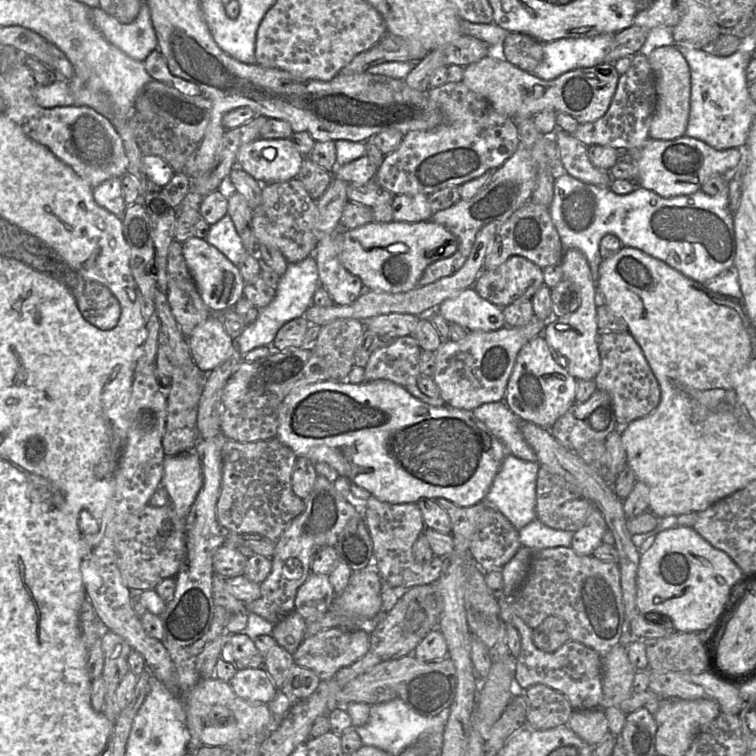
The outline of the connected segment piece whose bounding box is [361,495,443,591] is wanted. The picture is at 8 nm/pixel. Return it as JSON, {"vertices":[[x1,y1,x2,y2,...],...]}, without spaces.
{"vertices":[[371,495,361,506,373,543,373,565,382,580,401,591,417,585,435,583,442,571,443,558,434,556,429,563,418,563,413,546,425,529,421,511,416,503,392,504]]}

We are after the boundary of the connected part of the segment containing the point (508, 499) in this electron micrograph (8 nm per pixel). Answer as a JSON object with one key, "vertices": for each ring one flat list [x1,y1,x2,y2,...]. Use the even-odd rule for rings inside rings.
{"vertices":[[508,454,486,495,487,504,501,512,519,531,536,519,536,485,538,462,528,462]]}

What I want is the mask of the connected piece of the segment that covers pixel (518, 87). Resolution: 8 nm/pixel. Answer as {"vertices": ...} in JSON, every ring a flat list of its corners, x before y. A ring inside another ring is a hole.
{"vertices":[[487,56,464,68,462,83,487,100,496,112,514,120,534,118,537,113,551,109,556,113,569,114,579,124,585,124,597,121,605,115,615,94,619,77,612,63,602,63,591,68,572,70,547,81,507,61]]}

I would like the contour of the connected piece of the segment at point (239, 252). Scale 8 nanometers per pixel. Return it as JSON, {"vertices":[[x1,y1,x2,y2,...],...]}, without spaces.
{"vertices":[[229,214,210,225,205,241,218,249,237,268,241,259,244,260,244,255,248,252]]}

